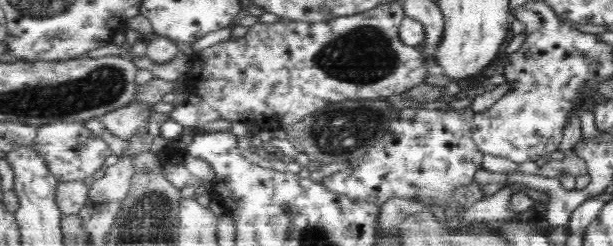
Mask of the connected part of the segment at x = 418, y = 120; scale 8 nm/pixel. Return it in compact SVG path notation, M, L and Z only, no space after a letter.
M448 106L437 110L425 107L399 109L381 142L347 165L345 170L325 177L322 185L335 194L379 207L388 200L399 198L447 209L453 203L455 191L472 185L475 173L483 168L484 153L471 137L471 121L475 114L468 107L459 110Z

